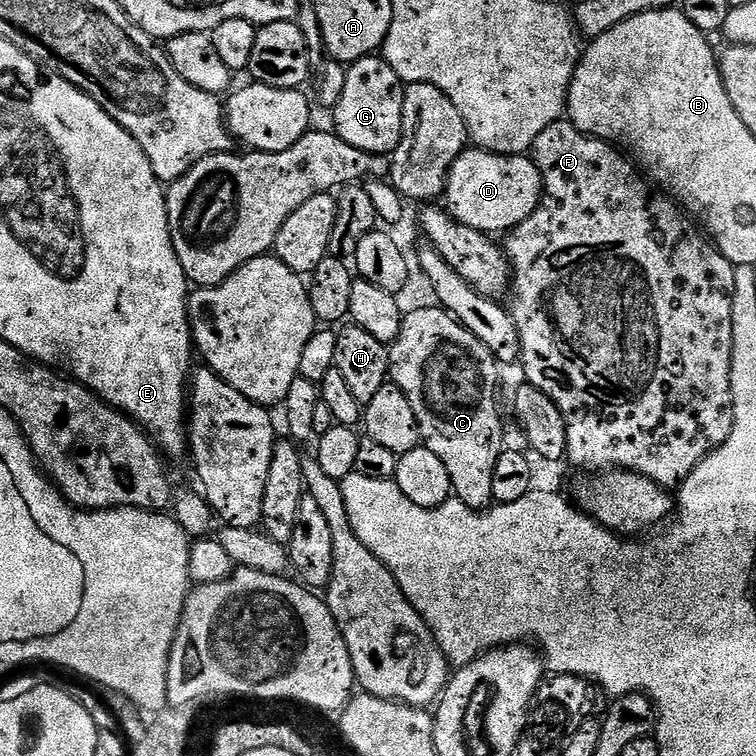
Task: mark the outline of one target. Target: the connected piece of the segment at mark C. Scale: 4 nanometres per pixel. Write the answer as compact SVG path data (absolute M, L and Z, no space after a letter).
M439 306L431 307L416 308L413 312L405 311L403 313L400 321L400 333L398 338L392 341L388 353L390 380L391 383L400 387L402 394L406 394L406 399L410 401L410 407L414 410L414 418L418 418L418 430L420 431L423 447L434 450L434 454L438 454L438 458L442 458L442 463L444 463L446 471L450 474L450 482L452 483L455 499L466 502L466 506L471 508L483 510L493 503L491 491L493 489L494 470L499 456L506 449L506 443L504 443L504 420L500 417L500 371L502 371L502 368L494 358L494 354L490 354L490 350L486 345L478 342L478 338L474 338L474 334L470 334L470 330L466 330L466 326L462 326L456 317L449 314L449 312L445 312Z

